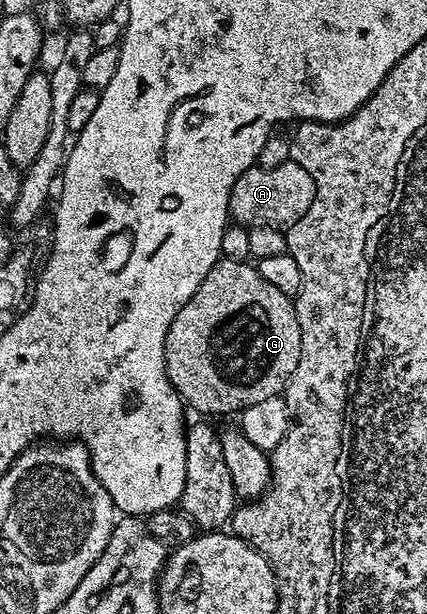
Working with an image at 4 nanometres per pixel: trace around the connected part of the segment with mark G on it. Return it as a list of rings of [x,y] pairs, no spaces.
[[[222,258],[207,270],[207,278],[199,282],[199,290],[175,314],[175,322],[171,322],[165,339],[165,369],[182,401],[192,411],[194,408],[202,412],[205,415],[202,417],[213,418],[209,416],[239,414],[247,406],[255,406],[255,402],[281,396],[291,374],[295,374],[295,366],[299,366],[300,353],[301,327],[294,297],[271,286],[252,263]]]

